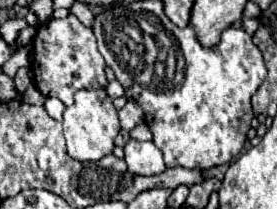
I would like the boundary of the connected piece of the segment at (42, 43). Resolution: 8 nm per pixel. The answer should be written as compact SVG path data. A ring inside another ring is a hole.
M77 16L51 20L37 28L33 40L33 80L43 96L55 96L65 106L73 104L73 94L83 88L105 88L105 60L97 50L95 34L83 26Z

